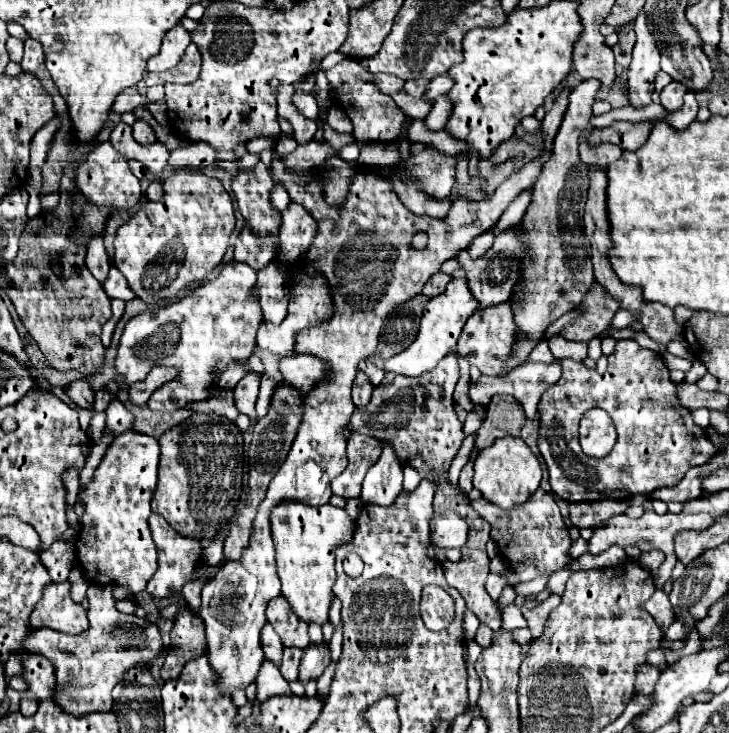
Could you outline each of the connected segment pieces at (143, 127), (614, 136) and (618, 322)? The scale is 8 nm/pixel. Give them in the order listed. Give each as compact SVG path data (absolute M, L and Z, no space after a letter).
M136 122L132 128L134 128L136 142L140 142L140 144L152 144L152 142L156 142L156 136L154 136L154 130L152 130L150 124Z
M612 122L608 128L604 130L592 130L588 136L588 144L596 146L602 142L614 142L618 146L628 146L628 150L636 150L640 144L644 144L644 140L648 138L650 132L650 124L642 122L642 124L632 124L632 122Z
M620 309L615 314L612 324L609 328L620 329L628 327L633 321L637 319L637 315L626 309Z

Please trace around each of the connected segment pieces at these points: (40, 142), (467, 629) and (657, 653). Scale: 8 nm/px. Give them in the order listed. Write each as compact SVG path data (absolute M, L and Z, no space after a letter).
M50 120L34 138L32 138L32 144L30 144L30 166L36 166L40 168L46 160L46 152L50 148L50 140L54 136L58 128L58 122L56 120Z
M467 609L463 614L463 629L467 640L474 640L479 624L475 614Z
M660 648L650 651L647 654L647 662L649 664L660 667L661 672L663 672L664 670L666 670L666 668L668 668L666 661L665 661L664 651Z

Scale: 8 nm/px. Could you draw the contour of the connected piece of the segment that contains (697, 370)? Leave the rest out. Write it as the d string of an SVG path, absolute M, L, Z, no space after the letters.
M694 360L690 372L686 372L686 380L684 380L684 382L688 382L688 384L696 384L704 374L706 374L706 366L704 366L700 360Z

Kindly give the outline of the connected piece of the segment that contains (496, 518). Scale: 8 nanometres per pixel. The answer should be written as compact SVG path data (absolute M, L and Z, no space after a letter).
M538 488L534 492L534 496L522 505L512 508L512 510L502 510L494 506L494 512L486 514L490 516L490 524L492 524L492 532L490 538L498 544L500 550L508 548L508 560L512 562L520 562L520 580L532 580L540 574L554 574L558 570L562 570L564 566L568 566L570 562L574 562L572 558L568 558L568 548L572 544L568 530L562 522L556 498L548 492L544 492L542 488Z

